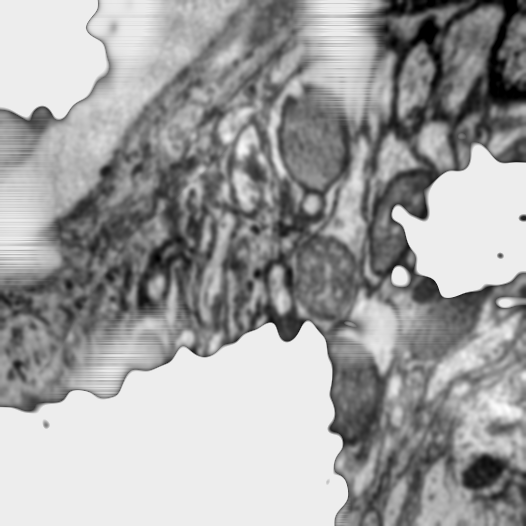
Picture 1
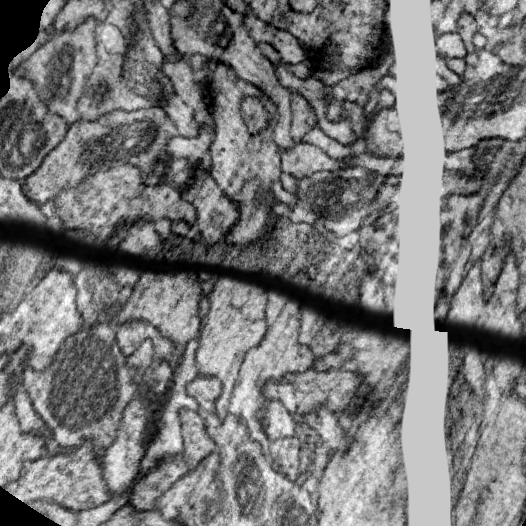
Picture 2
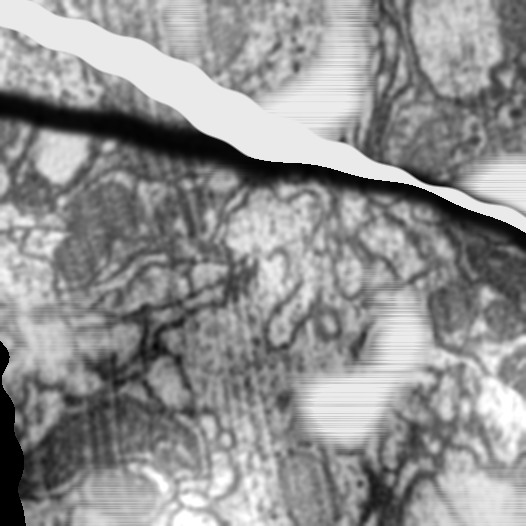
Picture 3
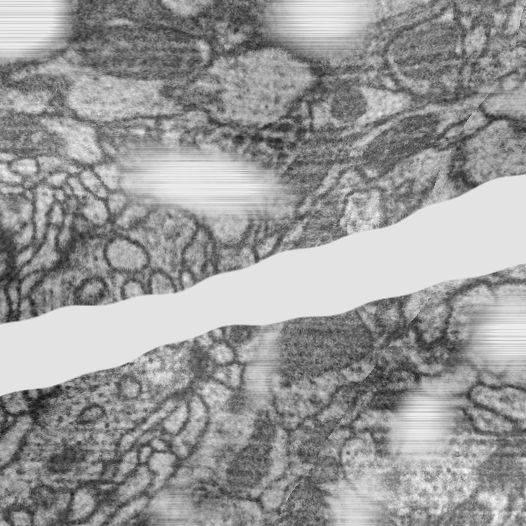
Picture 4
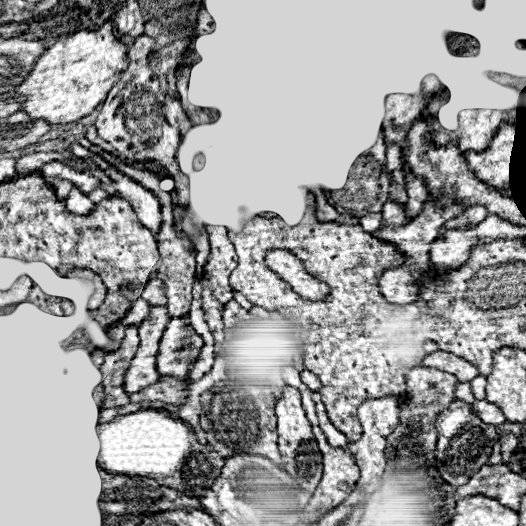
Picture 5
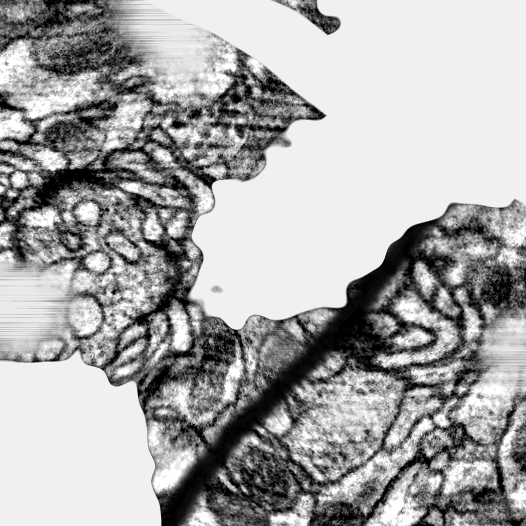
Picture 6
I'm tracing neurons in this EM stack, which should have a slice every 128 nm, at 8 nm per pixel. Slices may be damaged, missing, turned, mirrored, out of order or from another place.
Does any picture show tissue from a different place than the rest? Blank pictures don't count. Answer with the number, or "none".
1

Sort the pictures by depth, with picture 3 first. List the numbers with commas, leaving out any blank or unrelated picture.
3, 5, 6, 4, 2

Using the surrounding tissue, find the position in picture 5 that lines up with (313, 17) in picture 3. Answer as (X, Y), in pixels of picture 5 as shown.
(8, 220)

